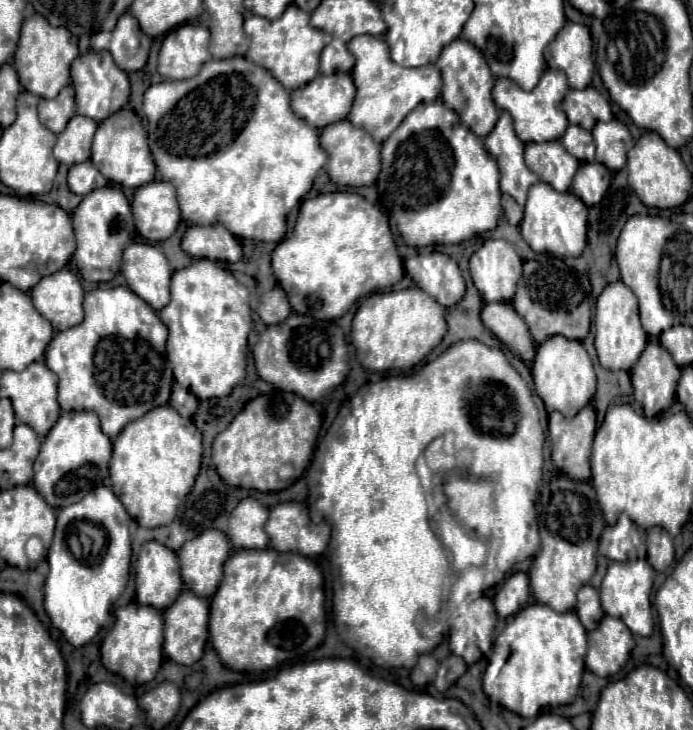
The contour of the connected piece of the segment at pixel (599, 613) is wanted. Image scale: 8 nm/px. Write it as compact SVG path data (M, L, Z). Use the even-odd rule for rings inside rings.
M584 585L578 591L578 605L576 605L576 613L582 621L582 625L586 627L586 631L594 631L594 627L598 627L600 619L604 617L604 611L600 607L600 595L594 587Z

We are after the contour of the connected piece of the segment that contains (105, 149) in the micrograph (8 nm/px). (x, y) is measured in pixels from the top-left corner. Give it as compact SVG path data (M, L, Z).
M122 109L98 125L92 143L92 163L108 181L114 181L124 187L142 187L154 181L156 165L148 149L148 135L132 109Z

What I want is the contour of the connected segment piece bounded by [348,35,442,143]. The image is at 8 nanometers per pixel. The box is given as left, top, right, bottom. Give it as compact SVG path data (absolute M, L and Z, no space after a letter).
M358 35L348 43L350 53L356 57L356 65L352 69L352 79L356 83L356 99L348 119L368 131L378 143L388 139L388 135L402 123L402 119L418 105L418 103L432 103L440 97L442 77L434 65L426 67L402 67L394 63L388 55L386 41L382 37L372 35Z

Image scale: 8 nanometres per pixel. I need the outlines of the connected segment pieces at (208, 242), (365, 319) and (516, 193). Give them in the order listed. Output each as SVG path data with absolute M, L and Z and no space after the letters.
M192 225L182 237L182 249L194 259L234 263L242 257L240 243L222 225Z
M418 287L370 295L352 321L352 343L360 365L372 371L416 367L446 335L444 313L446 309Z
M506 111L500 113L494 131L484 139L484 147L500 167L502 193L512 195L518 205L524 205L528 189L538 181L538 175L526 167L524 143L514 135L512 119L506 115Z

